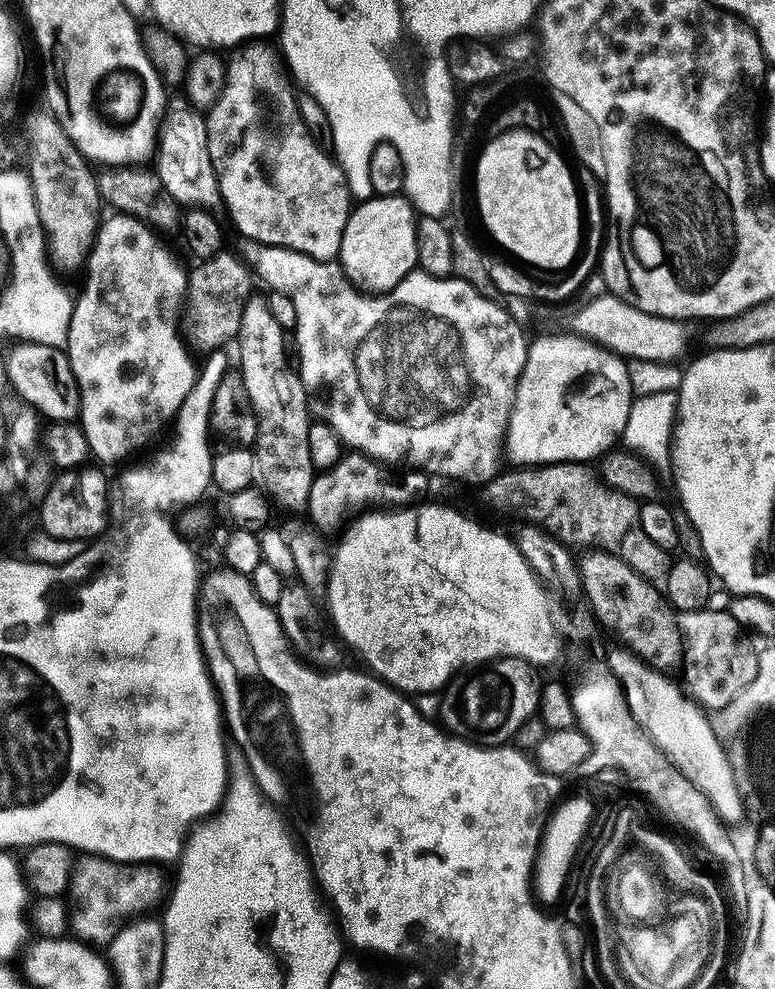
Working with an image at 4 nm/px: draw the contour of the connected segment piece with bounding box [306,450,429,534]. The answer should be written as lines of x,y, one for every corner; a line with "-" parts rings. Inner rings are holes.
355,450
341,455
333,468
323,469
312,480
307,519
316,523
317,533
339,533
349,523
348,516
356,518
369,510
395,510
417,503
423,497
420,495
428,488
429,477
420,470
405,471
405,476
395,476
392,472
395,471
389,470
381,461

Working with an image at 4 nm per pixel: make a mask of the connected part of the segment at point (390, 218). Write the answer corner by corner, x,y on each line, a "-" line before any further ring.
403,195
377,196
357,203
348,213
338,263
355,288
364,294
389,292
417,267
417,213

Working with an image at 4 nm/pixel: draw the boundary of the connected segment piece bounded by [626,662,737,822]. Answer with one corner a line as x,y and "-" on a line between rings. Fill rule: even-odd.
637,663
636,676
626,680
630,687
630,700
634,705
634,714
641,727
664,752
673,764
688,780
694,781
711,797
715,788
725,788
727,792
724,804
718,798
712,800
712,808
725,822
735,817
734,774
729,753
720,745
720,740
712,730
711,724
704,718
705,709
686,695
679,683
675,684
671,675
657,672
647,664

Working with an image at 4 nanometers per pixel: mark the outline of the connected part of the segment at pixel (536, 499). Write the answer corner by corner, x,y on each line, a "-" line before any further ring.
565,462
563,464
541,464
539,466
520,466
516,472
501,471
495,478
483,485
482,492
492,504
497,504
504,512
517,512
527,523
539,526
547,535
565,546
579,550
596,549
619,556
640,576
656,582
668,575
669,553
662,546
655,545
639,524
641,505
620,488
598,475
595,467
584,462

